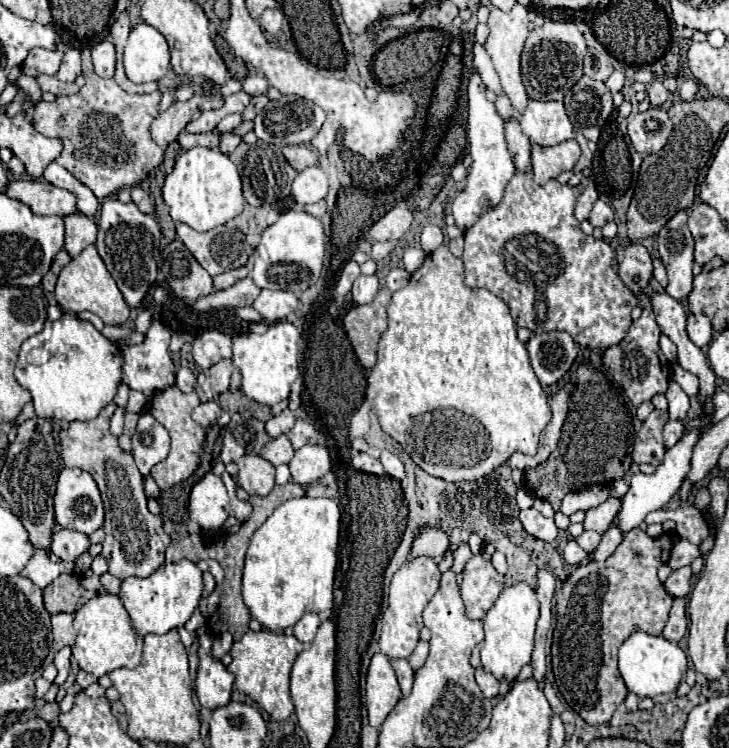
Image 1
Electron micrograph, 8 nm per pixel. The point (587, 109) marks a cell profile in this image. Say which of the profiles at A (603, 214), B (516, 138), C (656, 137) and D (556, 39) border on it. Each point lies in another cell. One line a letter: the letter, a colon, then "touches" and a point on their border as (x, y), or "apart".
A: apart
B: apart
C: apart
D: touches (571, 87)

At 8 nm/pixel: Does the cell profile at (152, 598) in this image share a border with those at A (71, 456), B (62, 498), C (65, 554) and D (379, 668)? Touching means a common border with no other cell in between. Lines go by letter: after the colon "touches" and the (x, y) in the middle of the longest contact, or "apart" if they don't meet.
A: touches (148, 576)
B: apart
C: apart
D: apart

